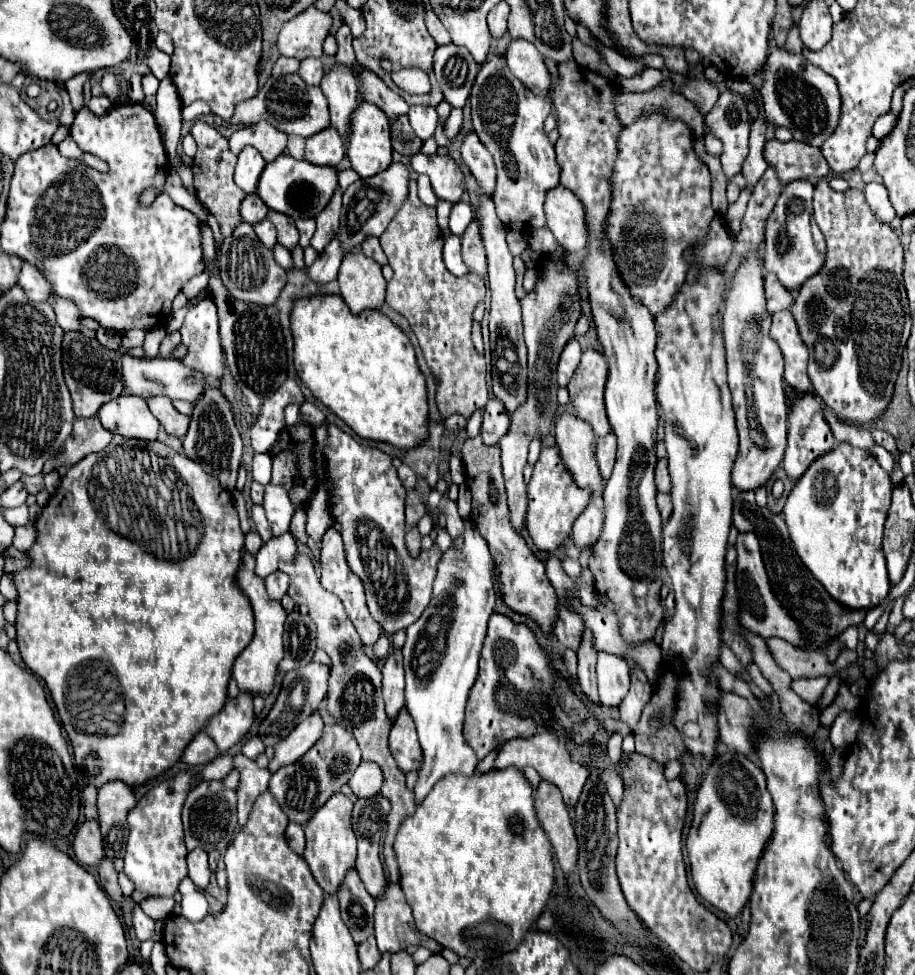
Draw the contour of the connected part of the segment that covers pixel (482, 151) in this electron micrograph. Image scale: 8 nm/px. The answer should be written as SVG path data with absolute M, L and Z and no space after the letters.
M476 132L466 134L466 138L462 142L462 158L468 164L468 168L472 170L480 190L492 198L494 188L496 188L496 166L494 166L492 154L478 140Z

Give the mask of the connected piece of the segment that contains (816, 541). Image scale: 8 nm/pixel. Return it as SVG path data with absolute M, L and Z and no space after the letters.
M842 442L832 452L820 456L806 470L806 474L794 484L786 500L782 514L794 550L802 558L804 566L814 574L814 578L826 588L826 592L848 610L876 608L890 592L886 560L882 554L882 530L886 522L886 512L890 508L890 496L890 476L884 468L880 468L874 456L868 450L860 450Z

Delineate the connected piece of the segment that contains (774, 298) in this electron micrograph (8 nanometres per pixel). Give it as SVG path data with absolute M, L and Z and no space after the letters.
M764 272L764 294L768 302L768 312L774 314L778 310L786 310L792 304L792 292L788 292L780 280L772 272Z

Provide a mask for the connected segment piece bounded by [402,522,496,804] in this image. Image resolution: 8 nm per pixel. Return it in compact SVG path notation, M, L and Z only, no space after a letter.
M466 524L464 546L444 552L434 582L434 596L420 620L406 630L406 644L402 648L406 670L406 710L412 716L418 740L422 746L422 760L414 788L416 804L420 804L432 786L450 772L474 774L478 758L462 736L464 706L478 674L478 658L482 640L486 636L488 618L496 606L492 572L492 556L486 540L476 532L474 524Z

